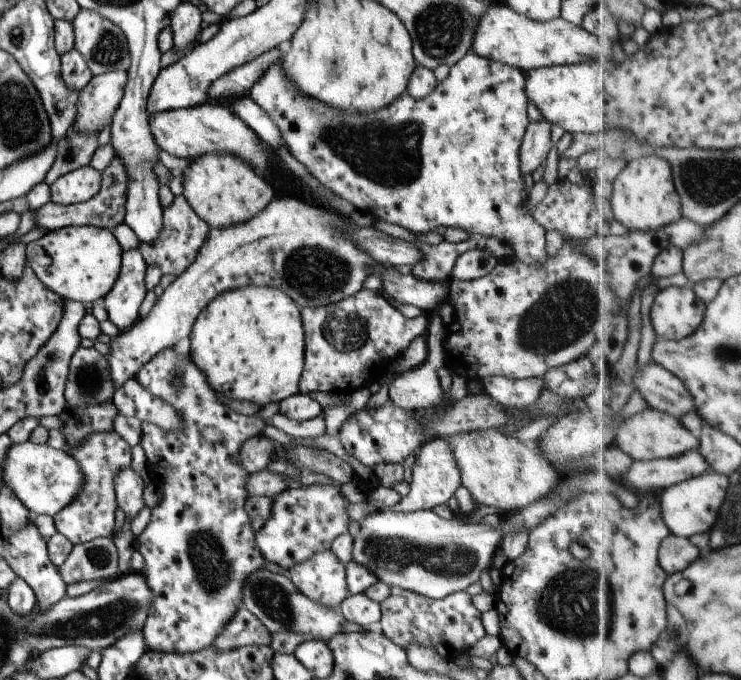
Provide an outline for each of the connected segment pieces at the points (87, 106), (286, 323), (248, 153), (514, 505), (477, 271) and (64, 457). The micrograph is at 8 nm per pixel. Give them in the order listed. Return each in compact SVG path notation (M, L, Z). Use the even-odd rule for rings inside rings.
M126 71L94 75L79 92L78 117L71 127L84 133L98 133L111 123L122 101L128 81Z
M246 286L218 294L200 312L192 333L190 356L204 372L213 390L222 397L247 401L260 408L272 402L280 403L299 394L299 381L305 360L305 331L302 308L282 289L270 286Z
M207 102L193 108L161 111L149 116L149 128L156 145L168 154L187 160L207 153L231 153L249 164L268 182L281 173L289 173L270 149L234 112L218 102Z
M487 429L461 433L446 441L452 448L452 453L461 473L461 486L468 490L476 506L493 506L501 511L502 516L516 513L518 510L540 501L543 497L550 495L560 484L562 478L560 472L546 461L542 454L528 448L526 444L519 442L516 438L505 435L503 431Z
M485 249L468 250L457 257L450 278L458 281L470 281L487 276L499 261Z
M30 440L11 445L4 460L3 474L1 483L13 491L33 516L56 516L74 502L85 484L81 466L70 453L47 445L36 445Z

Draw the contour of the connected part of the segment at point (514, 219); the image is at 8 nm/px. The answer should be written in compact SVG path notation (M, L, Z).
M472 50L468 52L456 65L453 65L450 68L450 73L448 77L443 82L437 82L437 88L425 98L421 100L415 100L408 95L408 92L403 93L402 97L396 100L390 107L386 106L384 109L378 110L374 113L369 114L361 114L361 113L342 113L336 110L330 110L328 106L322 105L320 102L314 101L313 99L304 97L286 78L281 70L281 62L277 63L275 66L272 66L263 76L261 80L256 82L255 86L252 86L252 89L249 91L249 98L252 98L254 102L258 104L269 116L270 119L280 128L281 134L285 139L286 147L288 151L298 160L300 161L309 172L311 172L317 179L323 184L326 188L332 191L334 194L341 196L346 199L348 202L351 202L358 211L366 214L370 214L374 218L383 219L384 221L393 223L394 225L399 225L404 229L407 229L410 233L414 235L426 235L430 233L432 230L435 230L438 226L445 227L457 227L461 230L464 230L470 237L485 237L492 238L498 240L500 243L505 243L507 246L512 248L512 251L515 253L514 257L520 261L524 262L528 265L539 265L540 263L544 263L547 260L547 249L546 249L546 234L547 231L540 225L536 223L536 220L533 218L532 212L530 212L527 207L529 206L529 191L526 188L526 182L524 181L524 174L521 170L521 145L523 142L523 137L525 136L525 131L529 126L529 119L527 114L527 95L525 90L525 74L526 72L519 70L518 68L513 68L509 65L502 65L498 62L490 61L486 58L481 58L474 54Z

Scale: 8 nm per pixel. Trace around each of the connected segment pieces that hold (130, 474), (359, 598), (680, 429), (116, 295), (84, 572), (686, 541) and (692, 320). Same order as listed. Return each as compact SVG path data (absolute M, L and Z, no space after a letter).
M127 467L114 476L113 486L117 506L132 520L146 505L142 498L145 489L143 480L131 467Z
M365 593L349 595L339 608L346 622L358 624L360 630L381 621L381 604L368 598Z
M651 406L643 412L625 419L617 434L616 445L634 460L640 461L682 457L691 451L701 451L702 445L698 436L692 430L688 430L680 418L653 409Z
M133 249L130 251L124 251L121 259L121 270L110 293L104 298L105 310L109 313L109 321L113 322L120 332L126 331L128 328L132 327L140 319L140 308L142 307L143 301L145 300L146 294L148 292L145 279L149 266L146 265L143 254L139 252L138 249Z
M99 537L76 544L59 568L64 583L109 580L117 576L118 552L112 538Z
M673 535L668 538L662 546L660 558L662 566L668 574L684 572L688 566L692 566L698 558L702 556L702 550L692 544L692 540L687 537Z
M692 284L689 288L676 286L668 287L657 295L653 310L651 311L652 324L658 337L667 340L683 340L694 335L705 322L708 304L695 294Z

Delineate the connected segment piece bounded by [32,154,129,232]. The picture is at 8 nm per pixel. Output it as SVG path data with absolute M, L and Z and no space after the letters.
M115 154L110 162L110 166L101 172L101 190L91 200L84 203L75 203L74 205L64 206L52 202L42 206L38 211L32 211L36 214L36 225L48 232L61 230L65 227L78 227L91 225L94 227L103 227L113 231L119 225L125 223L125 207L127 193L129 190L129 175L123 160Z

